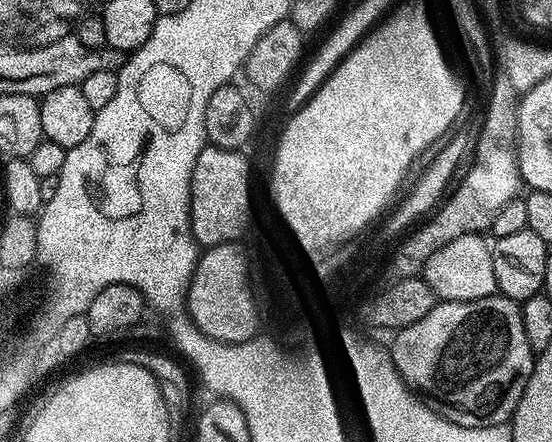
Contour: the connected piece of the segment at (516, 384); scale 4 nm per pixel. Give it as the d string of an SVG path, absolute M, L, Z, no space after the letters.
M499 292L482 300L437 301L435 308L426 312L422 320L414 320L414 324L395 331L393 338L396 339L390 345L392 363L409 387L417 391L425 390L429 399L437 398L441 407L448 406L446 416L451 422L463 426L503 426L518 408L532 370L536 367L532 345L526 338L526 324L522 324L520 307L521 303Z

